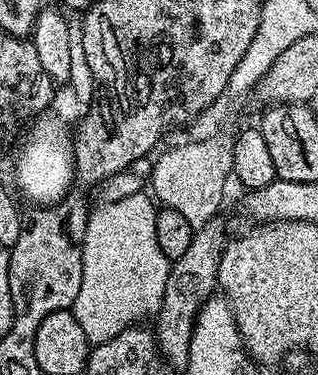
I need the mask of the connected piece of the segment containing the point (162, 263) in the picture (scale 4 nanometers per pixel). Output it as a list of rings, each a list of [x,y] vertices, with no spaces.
[[[139,193],[132,197],[124,197],[122,201],[102,203],[93,212],[89,212],[84,224],[86,236],[81,236],[82,248],[82,280],[80,293],[76,293],[76,301],[72,308],[76,321],[80,321],[80,329],[84,329],[86,339],[97,345],[116,337],[125,327],[133,327],[145,315],[153,316],[164,301],[164,289],[168,285],[172,260],[160,253],[160,245],[156,245],[156,217],[159,208],[149,194]]]

